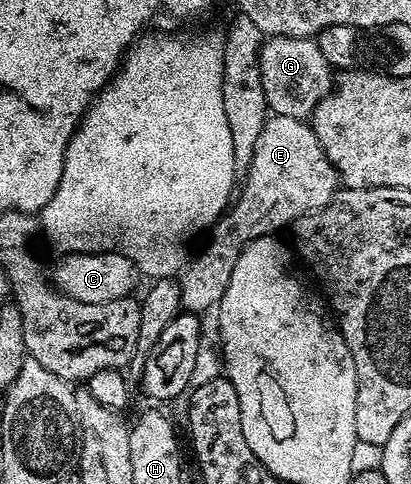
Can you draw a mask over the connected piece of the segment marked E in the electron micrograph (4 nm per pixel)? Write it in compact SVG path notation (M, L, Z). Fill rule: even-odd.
M290 116L267 117L244 174L246 179L243 182L241 179L232 205L213 223L214 235L210 243L195 262L193 259L185 267L181 275L183 311L203 312L209 306L210 309L217 307L228 288L232 268L236 268L236 260L249 242L277 235L277 230L285 226L287 229L311 210L323 210L340 189L338 169L328 160L324 148L320 148L313 125Z

